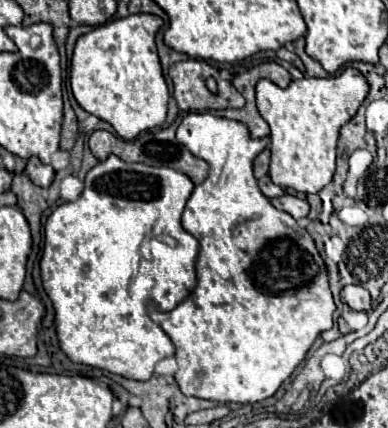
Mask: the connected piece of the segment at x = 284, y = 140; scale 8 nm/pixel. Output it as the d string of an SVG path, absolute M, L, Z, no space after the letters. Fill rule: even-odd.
M345 68L337 76L329 78L301 78L293 80L287 88L275 86L271 80L259 80L257 84L257 108L261 116L269 122L271 126L271 168L269 176L273 184L279 184L283 188L293 188L297 192L319 192L325 188L333 174L335 174L335 160L337 160L337 140L339 140L339 130L343 124L347 124L361 102L365 100L369 92L369 84L365 76L355 70L355 68Z

